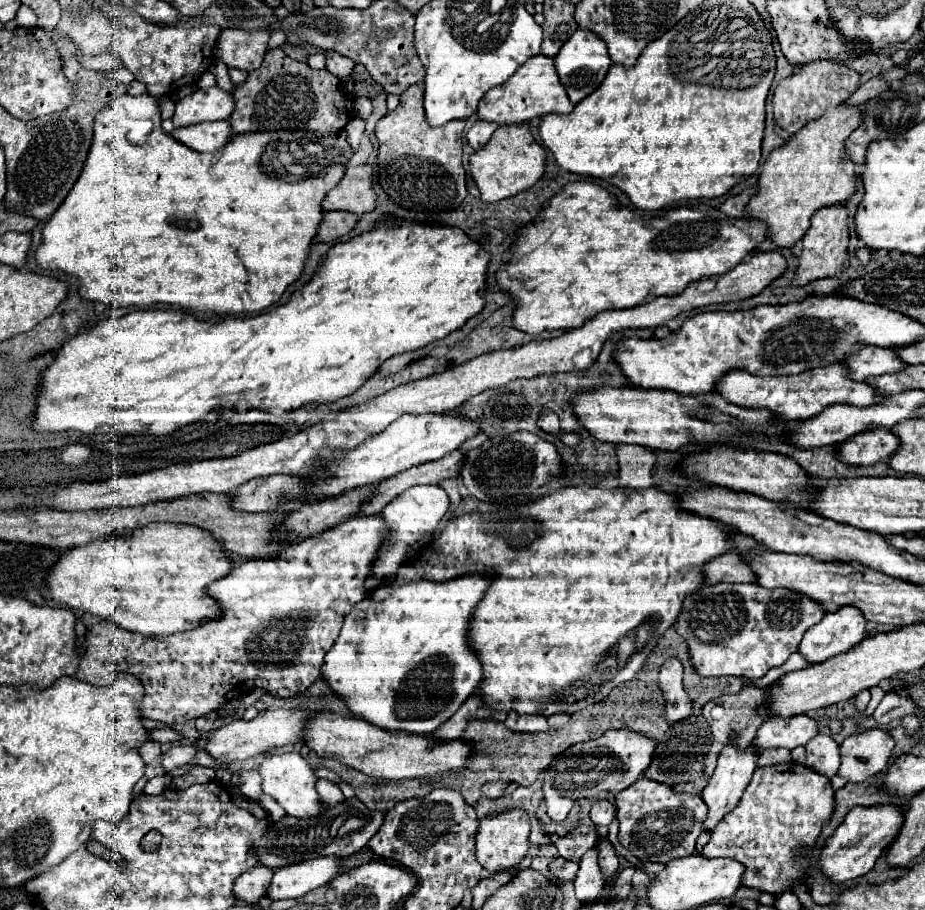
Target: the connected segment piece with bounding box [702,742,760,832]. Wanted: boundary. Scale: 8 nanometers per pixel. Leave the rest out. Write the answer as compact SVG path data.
M730 742L730 746L726 746L726 750L722 750L722 754L718 756L718 766L716 766L714 774L710 776L708 786L702 792L702 798L708 804L708 816L704 820L706 830L712 832L716 828L716 824L724 818L724 814L730 812L738 804L738 798L750 784L752 772L758 766L758 756L760 754L758 754L758 750L754 750L754 746L748 746L746 750L738 750L738 746L734 746L734 742Z

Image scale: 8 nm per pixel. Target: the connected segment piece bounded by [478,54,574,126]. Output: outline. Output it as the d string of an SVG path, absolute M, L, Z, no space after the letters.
M534 56L530 60L526 60L522 64L522 68L518 68L518 72L506 80L506 84L496 86L494 90L490 90L490 94L486 94L486 98L482 98L482 102L478 102L478 118L486 120L486 122L496 122L496 124L522 124L528 122L536 116L546 116L546 114L570 114L574 108L574 104L570 104L564 86L558 80L556 68L552 58L548 56Z

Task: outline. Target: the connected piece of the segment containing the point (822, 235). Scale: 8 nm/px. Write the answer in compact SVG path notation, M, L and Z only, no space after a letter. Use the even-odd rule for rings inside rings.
M828 206L820 208L812 216L812 226L802 238L802 254L798 256L798 268L794 274L792 284L804 286L818 278L832 278L838 276L848 268L848 214L844 206Z

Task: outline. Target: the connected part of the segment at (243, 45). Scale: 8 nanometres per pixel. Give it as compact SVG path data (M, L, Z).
M226 28L218 36L214 54L230 68L252 72L262 64L264 52L268 48L268 38L270 34L266 32L244 32Z

